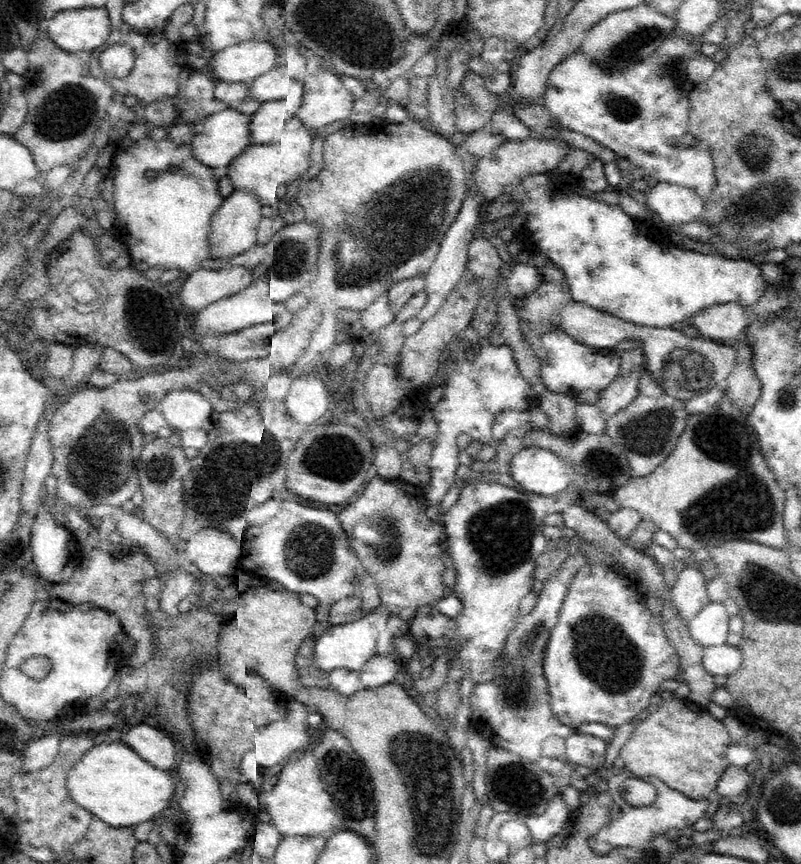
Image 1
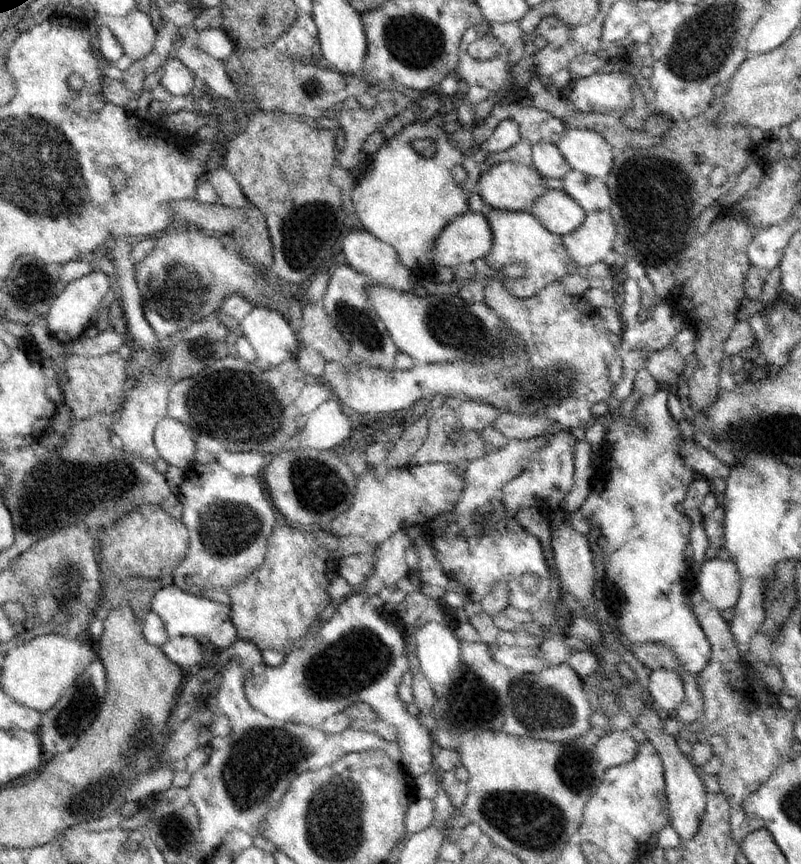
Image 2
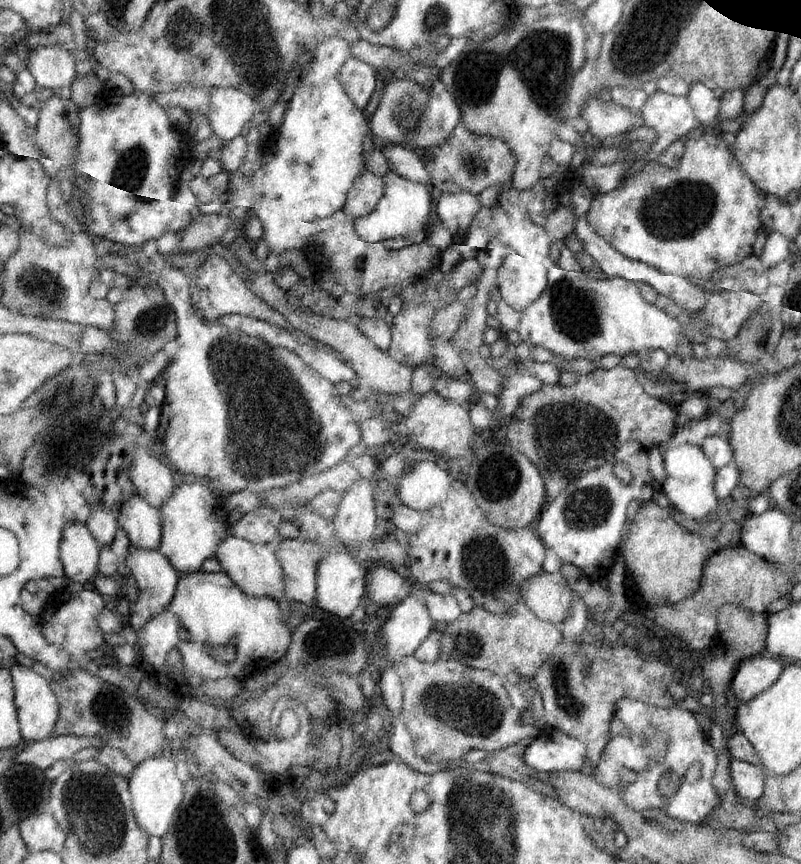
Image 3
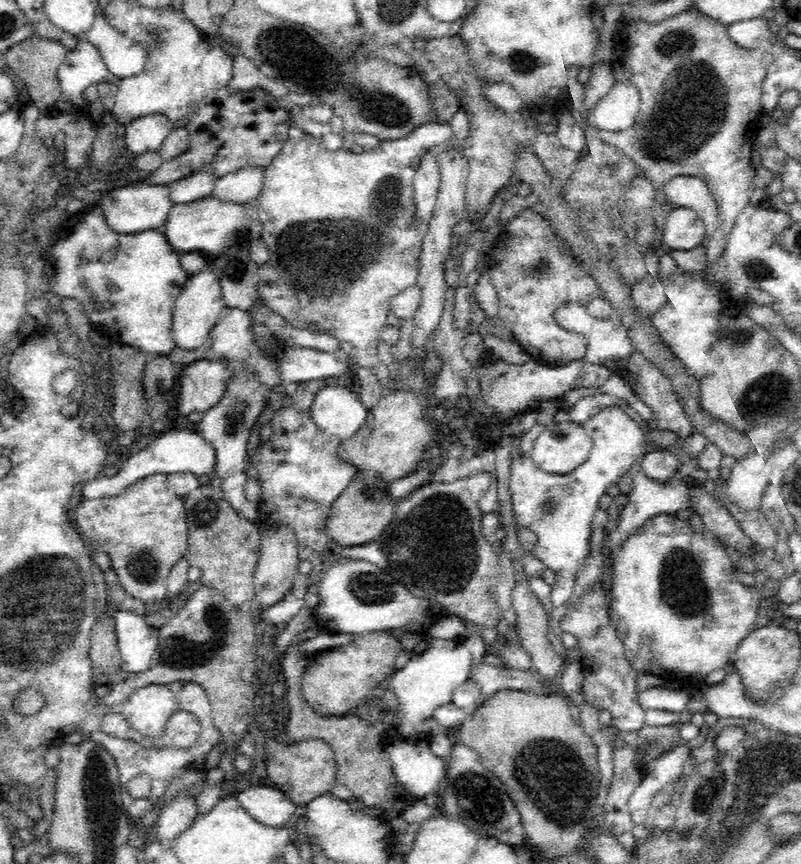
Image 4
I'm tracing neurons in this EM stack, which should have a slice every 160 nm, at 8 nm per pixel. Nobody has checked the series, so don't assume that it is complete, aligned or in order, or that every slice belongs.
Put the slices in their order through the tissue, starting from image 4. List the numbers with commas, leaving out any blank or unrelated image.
4, 3, 1, 2

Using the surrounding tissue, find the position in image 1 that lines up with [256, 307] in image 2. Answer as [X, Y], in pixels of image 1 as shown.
[160, 411]

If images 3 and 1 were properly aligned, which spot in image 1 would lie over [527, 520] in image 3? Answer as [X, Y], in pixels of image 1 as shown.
[294, 489]

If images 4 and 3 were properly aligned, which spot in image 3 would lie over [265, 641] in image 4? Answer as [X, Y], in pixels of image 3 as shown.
[599, 625]

